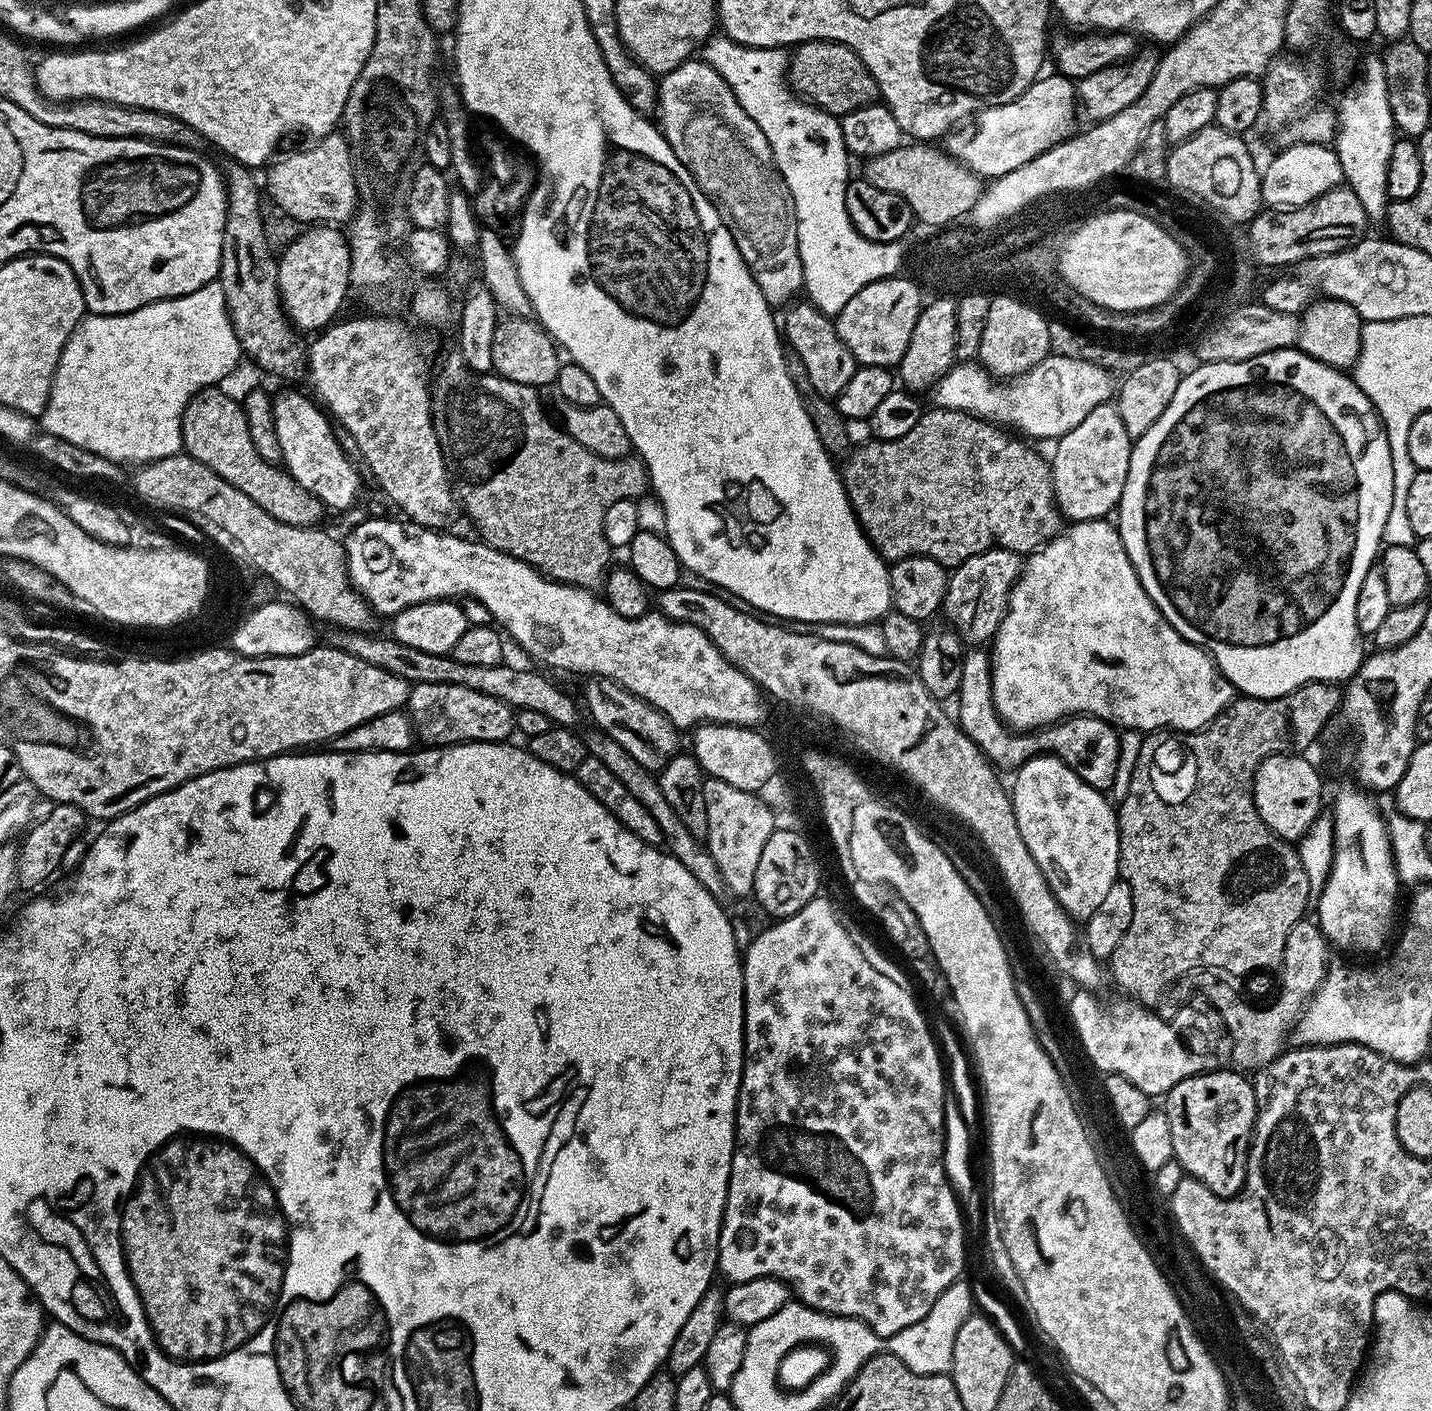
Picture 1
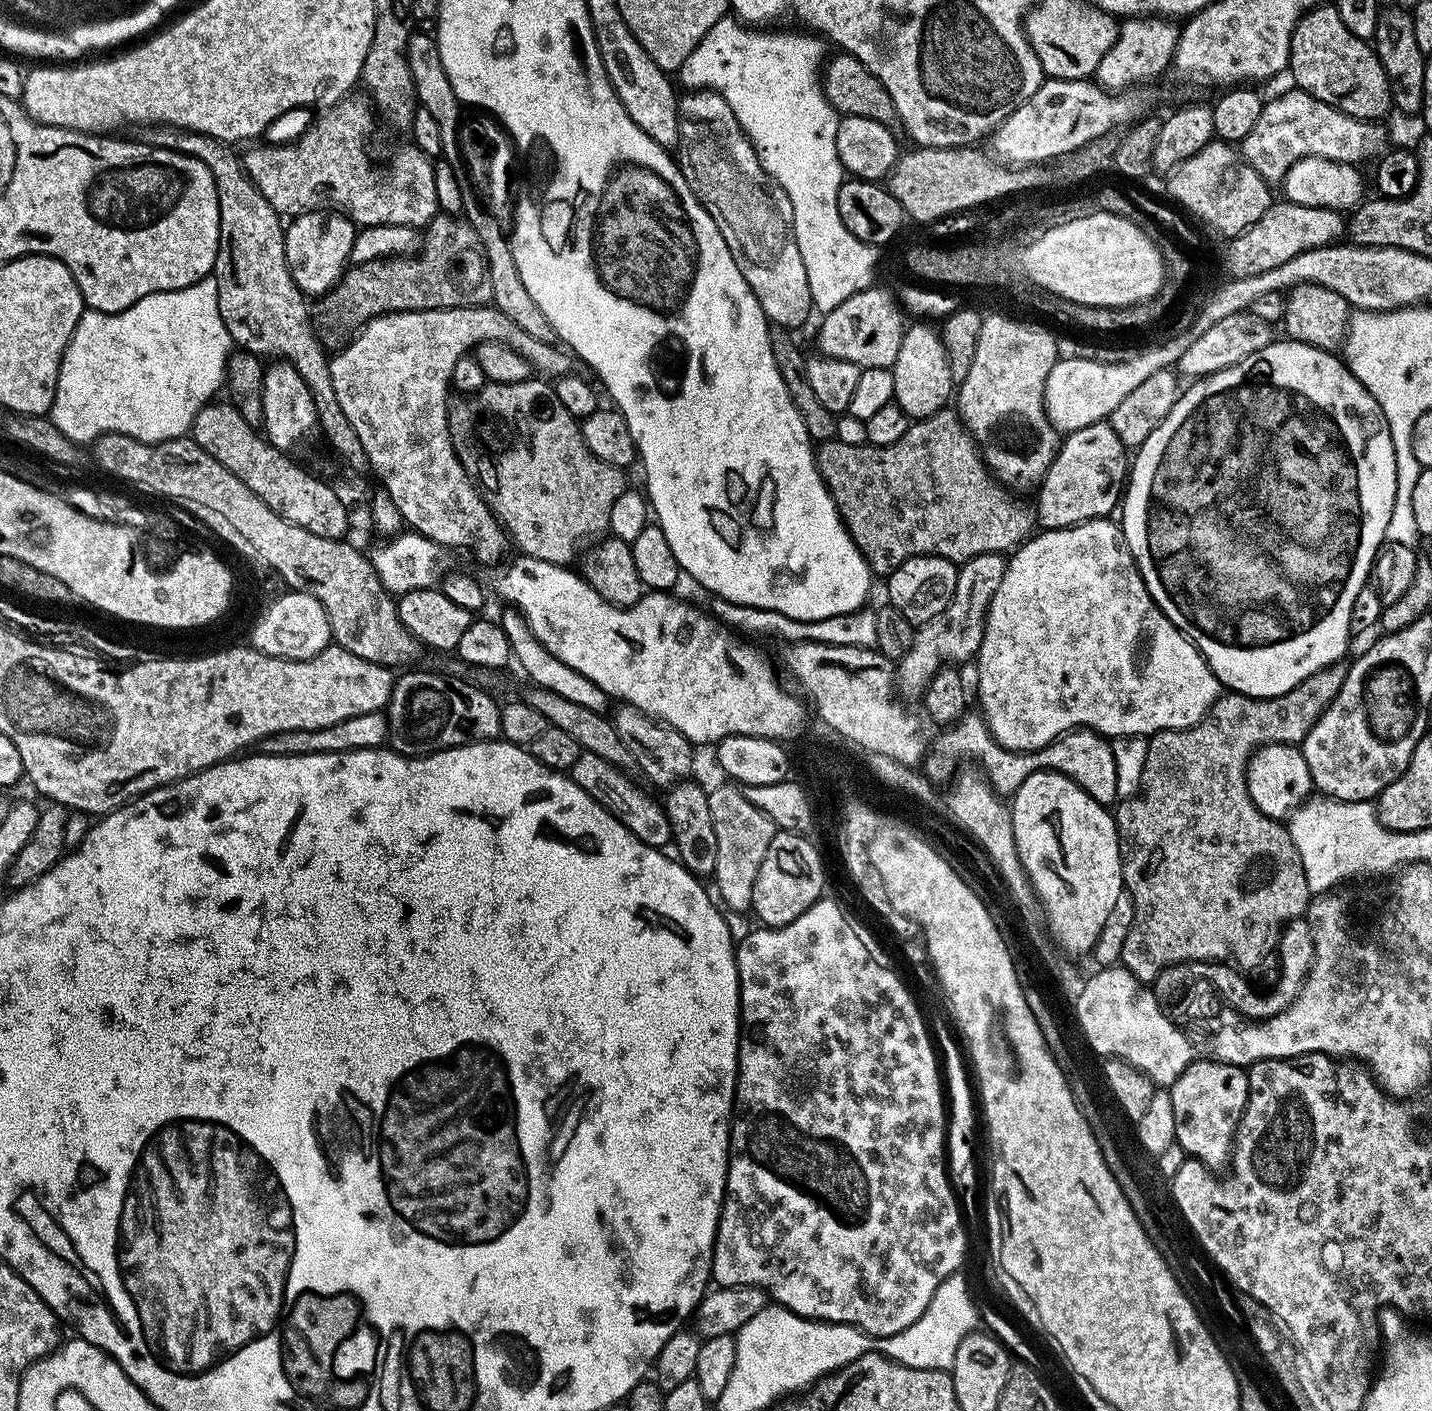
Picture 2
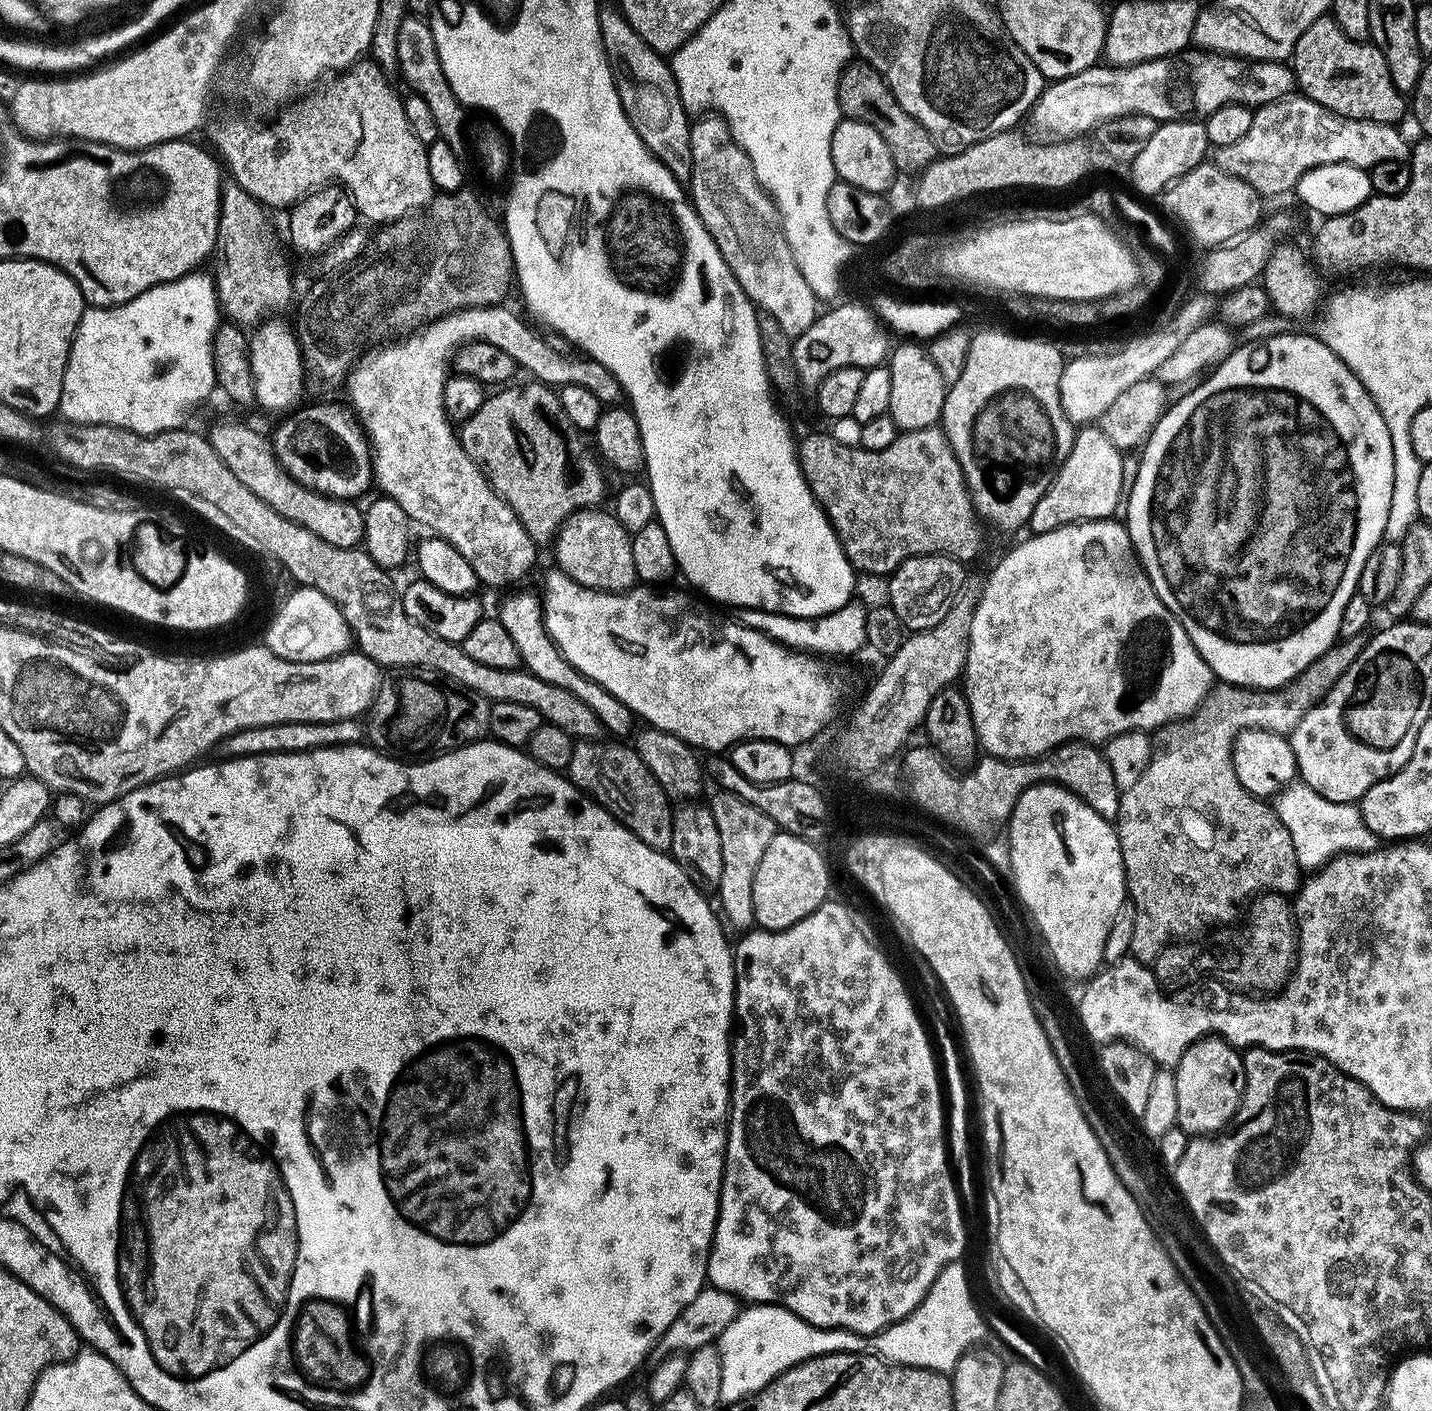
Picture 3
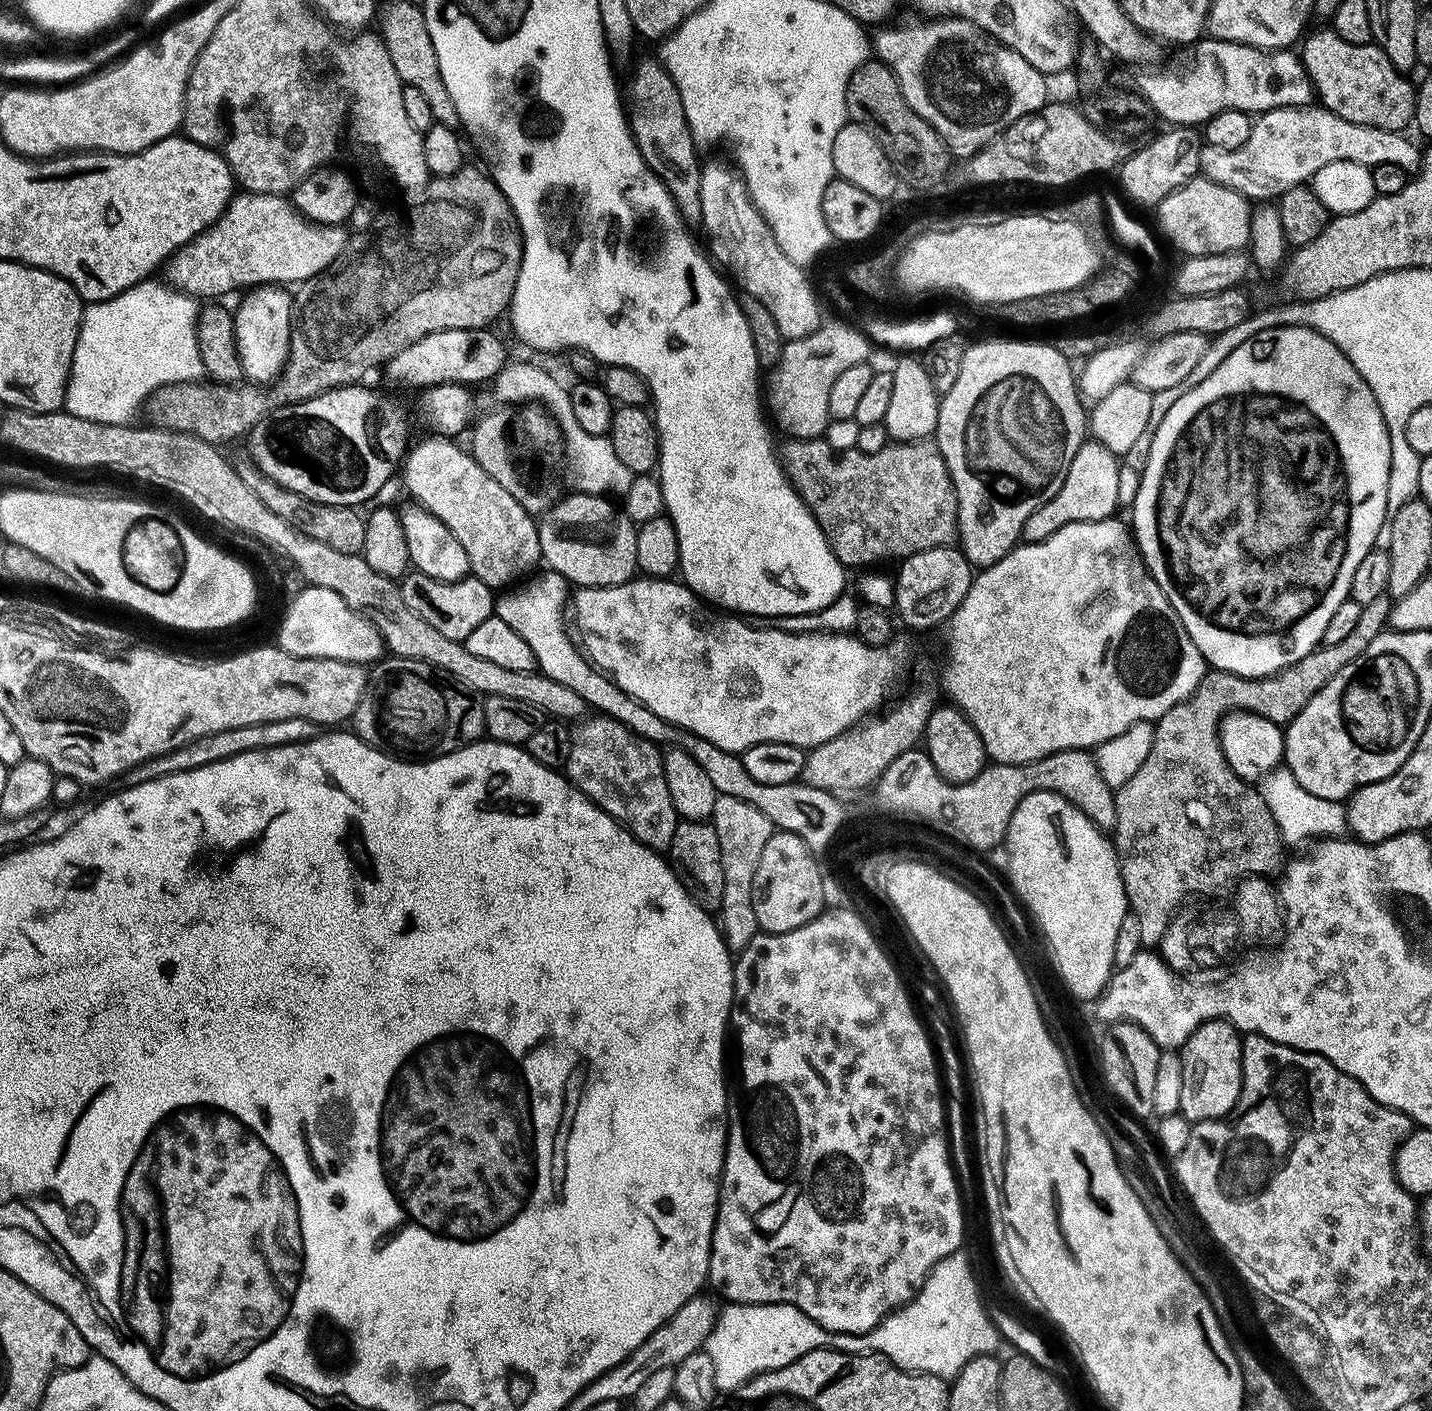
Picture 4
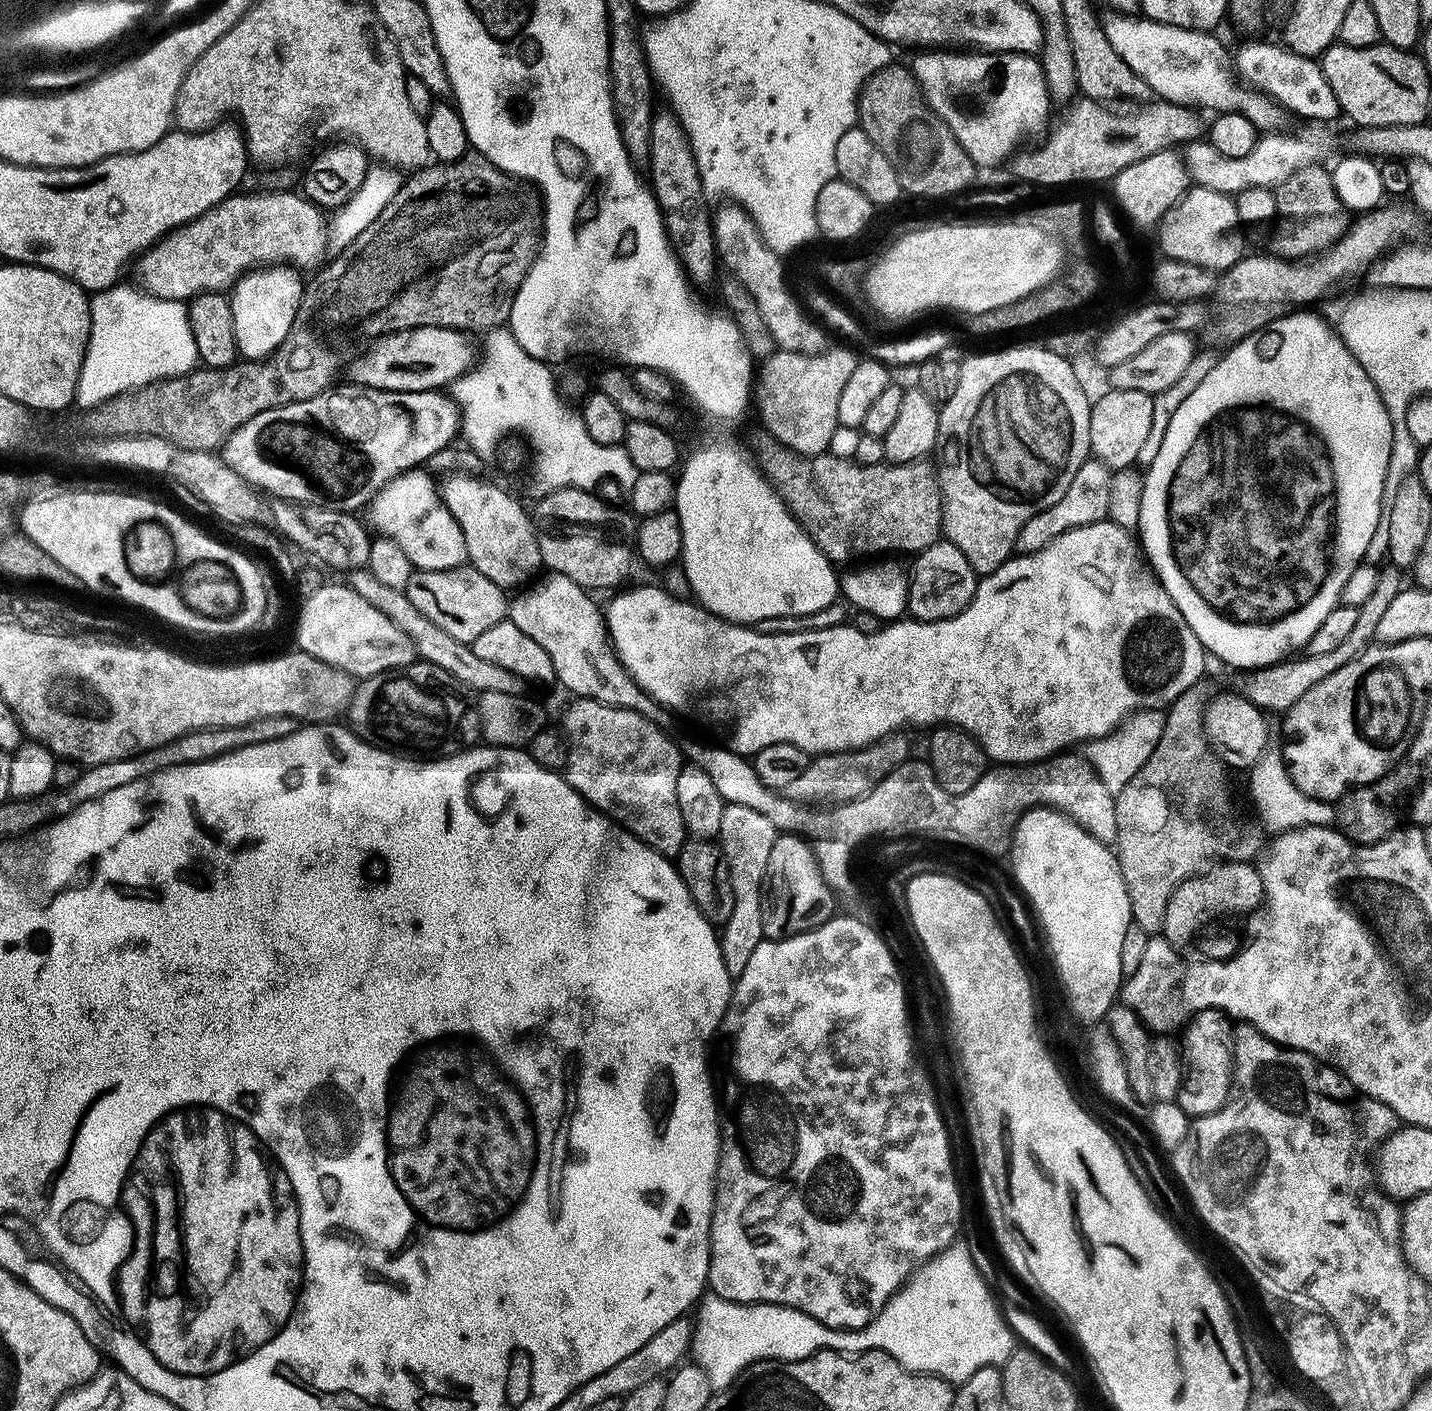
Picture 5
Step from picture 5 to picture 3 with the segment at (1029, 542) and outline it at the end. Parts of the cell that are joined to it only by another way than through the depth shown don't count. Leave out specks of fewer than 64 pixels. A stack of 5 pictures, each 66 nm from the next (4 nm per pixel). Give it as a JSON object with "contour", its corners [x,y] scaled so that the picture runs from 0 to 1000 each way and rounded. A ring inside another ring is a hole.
{"contour":[[[767,302],[755,303],[751,307],[747,322],[744,326],[740,327],[736,337],[731,341],[732,346],[730,343],[727,348],[726,355],[716,370],[717,373],[721,373],[721,378],[733,377],[742,371],[753,371],[755,369],[774,368],[781,357],[783,359],[786,349],[785,323],[786,321],[779,318],[775,310],[772,310]]]}

